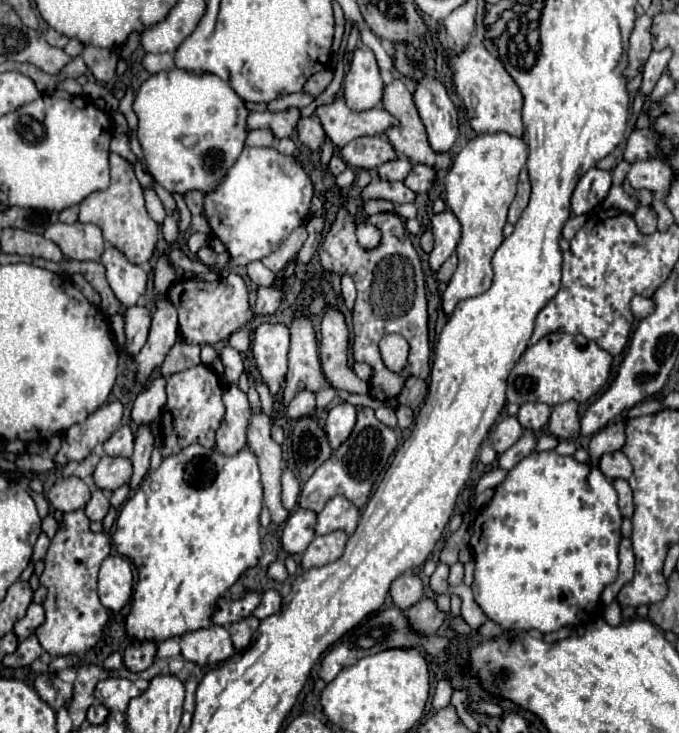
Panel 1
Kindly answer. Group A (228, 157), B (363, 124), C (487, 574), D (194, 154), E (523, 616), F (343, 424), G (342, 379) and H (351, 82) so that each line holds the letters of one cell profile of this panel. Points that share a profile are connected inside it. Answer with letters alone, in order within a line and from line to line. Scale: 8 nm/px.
A D
B
C E
F
G
H

